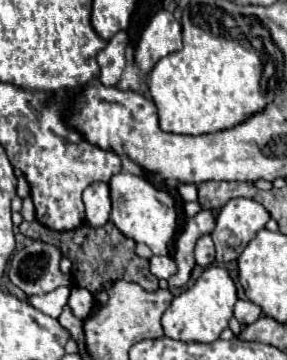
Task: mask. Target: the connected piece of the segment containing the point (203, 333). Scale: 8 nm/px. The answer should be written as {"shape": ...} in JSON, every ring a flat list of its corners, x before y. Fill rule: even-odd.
{"shape":[[212,265,204,269,200,279,190,289,174,297,170,309,166,309,162,317,164,335,168,339,176,339,184,343,212,343,228,327,228,321,232,317,232,307,236,301,238,297,236,297,234,281,222,267]]}

